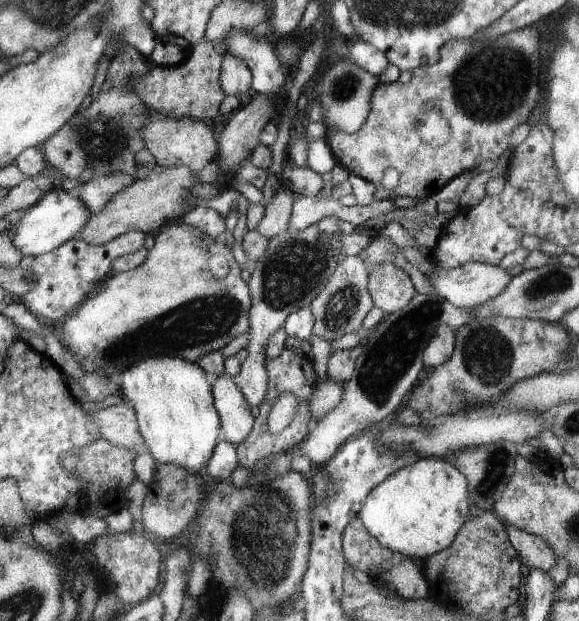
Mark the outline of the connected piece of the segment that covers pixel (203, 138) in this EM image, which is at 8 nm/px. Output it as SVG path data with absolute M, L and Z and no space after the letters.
M154 115L152 120L141 129L141 137L145 147L154 157L152 163L157 163L162 169L189 167L189 171L198 173L205 165L215 160L218 152L213 129L205 120L171 119Z

